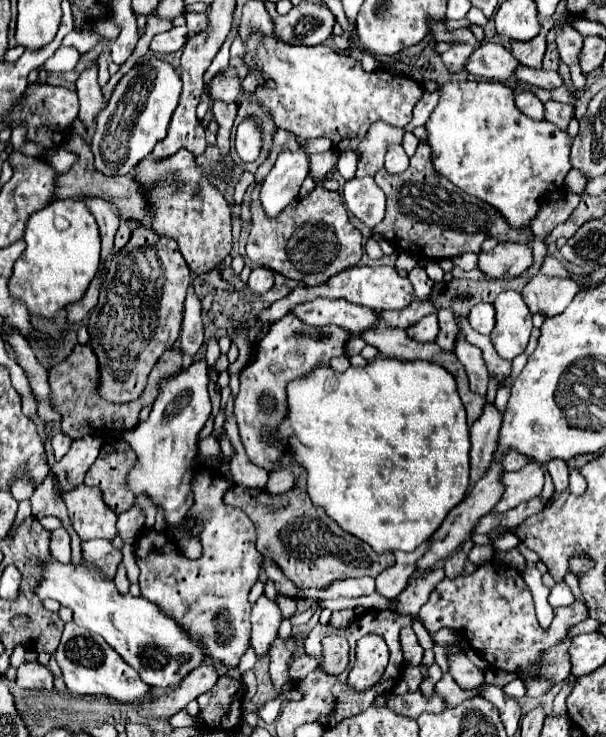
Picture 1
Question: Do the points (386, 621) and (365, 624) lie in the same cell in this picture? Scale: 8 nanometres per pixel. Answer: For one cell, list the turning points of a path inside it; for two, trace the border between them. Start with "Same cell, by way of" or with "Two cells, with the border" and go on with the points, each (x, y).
Same cell, by way of (367, 625)

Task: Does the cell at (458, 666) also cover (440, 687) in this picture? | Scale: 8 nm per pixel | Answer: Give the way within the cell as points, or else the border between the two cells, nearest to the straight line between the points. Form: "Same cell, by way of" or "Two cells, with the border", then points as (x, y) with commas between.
Two cells, with the border (449, 671), (451, 673), (451, 676), (453, 676), (453, 678), (455, 679), (455, 682), (457, 682), (457, 684), (462, 689), (473, 690), (479, 687)

